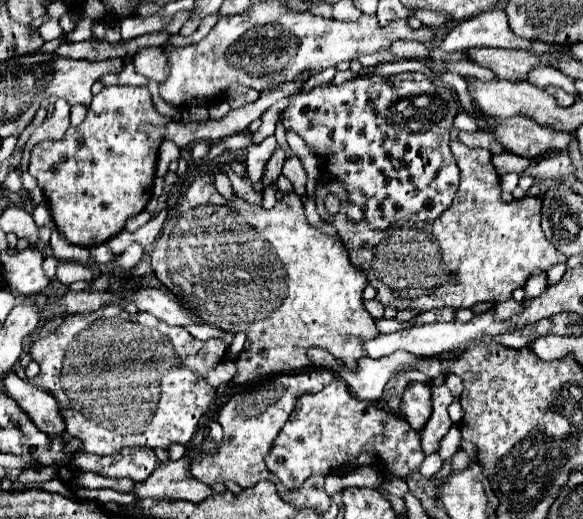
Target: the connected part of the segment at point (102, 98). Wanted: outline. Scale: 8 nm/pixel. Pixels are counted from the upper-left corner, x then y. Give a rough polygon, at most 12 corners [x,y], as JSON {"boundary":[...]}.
{"boundary":[[110,86],[62,140],[32,148],[66,242],[120,234],[152,198],[162,140],[244,132],[296,88],[222,120],[160,116],[144,86]]}

